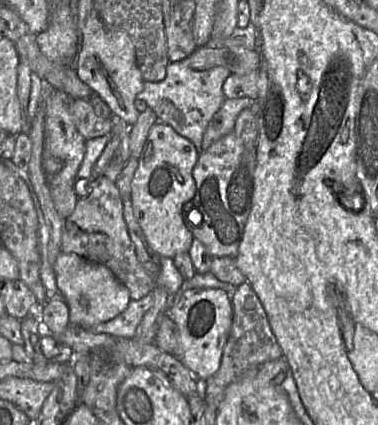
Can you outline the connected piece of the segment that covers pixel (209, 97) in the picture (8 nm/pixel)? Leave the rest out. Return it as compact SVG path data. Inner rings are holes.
M186 57L182 61L169 62L166 77L162 81L145 81L144 89L136 96L136 99L144 100L152 109L155 109L161 100L171 101L180 111L180 120L169 119L168 123L165 121L164 123L170 125L179 135L190 140L200 152L204 132L226 99L223 84L231 74L231 71L223 66L217 66L207 71L194 70L189 65L189 57Z

